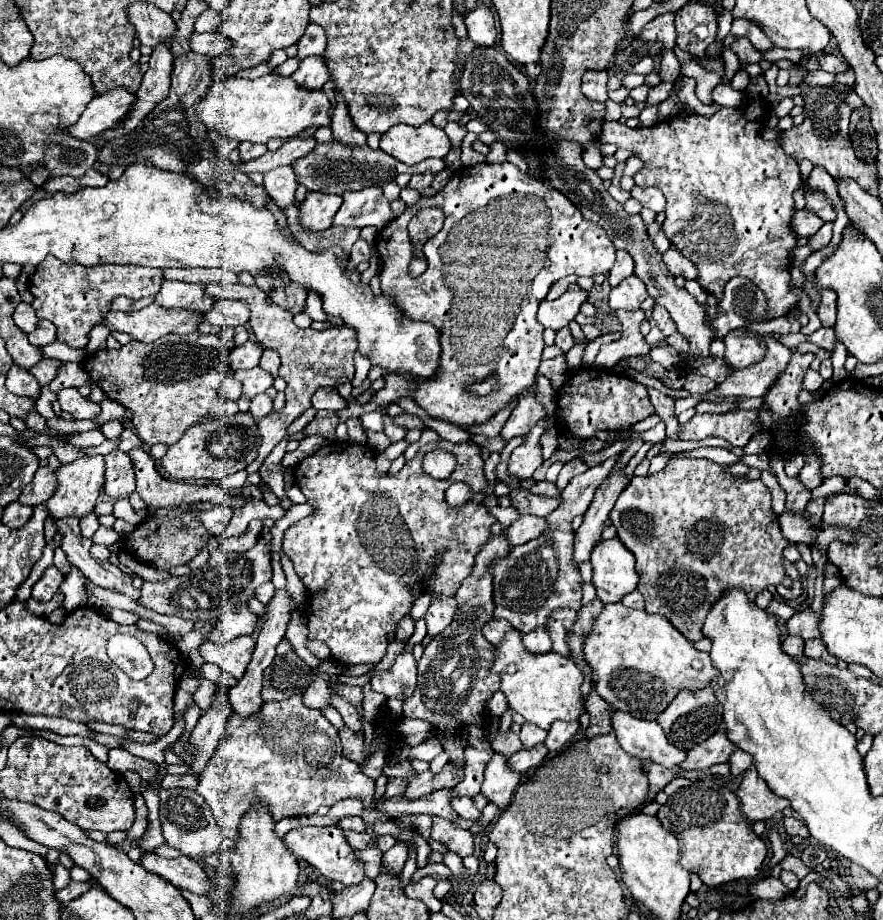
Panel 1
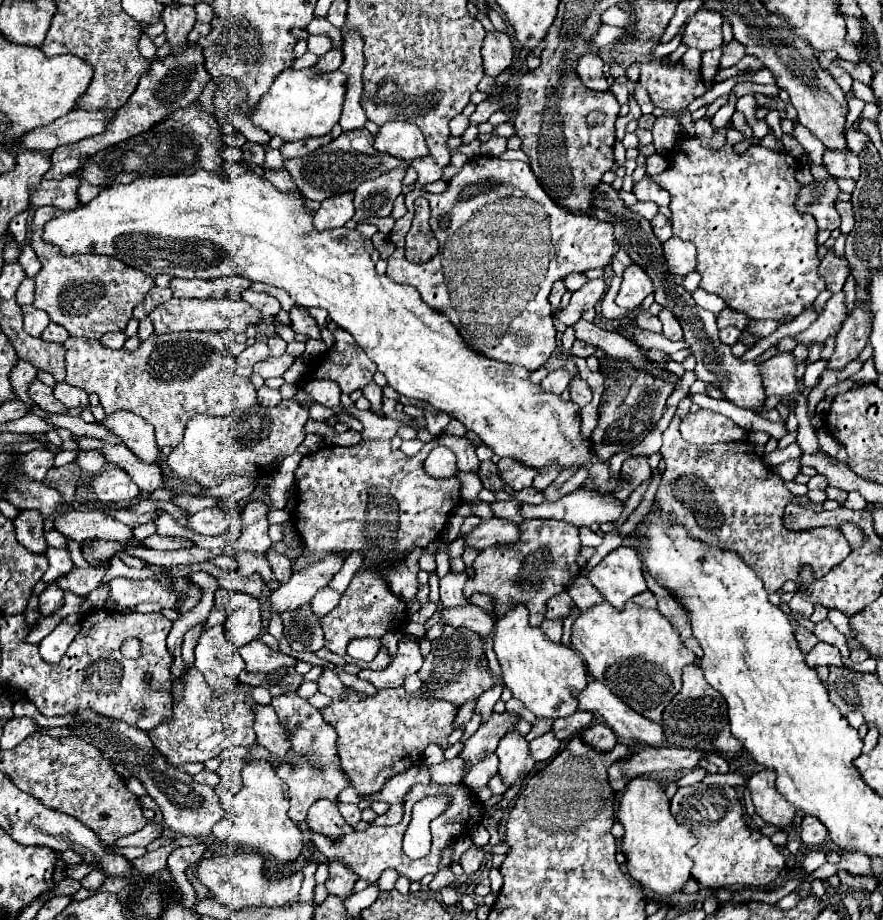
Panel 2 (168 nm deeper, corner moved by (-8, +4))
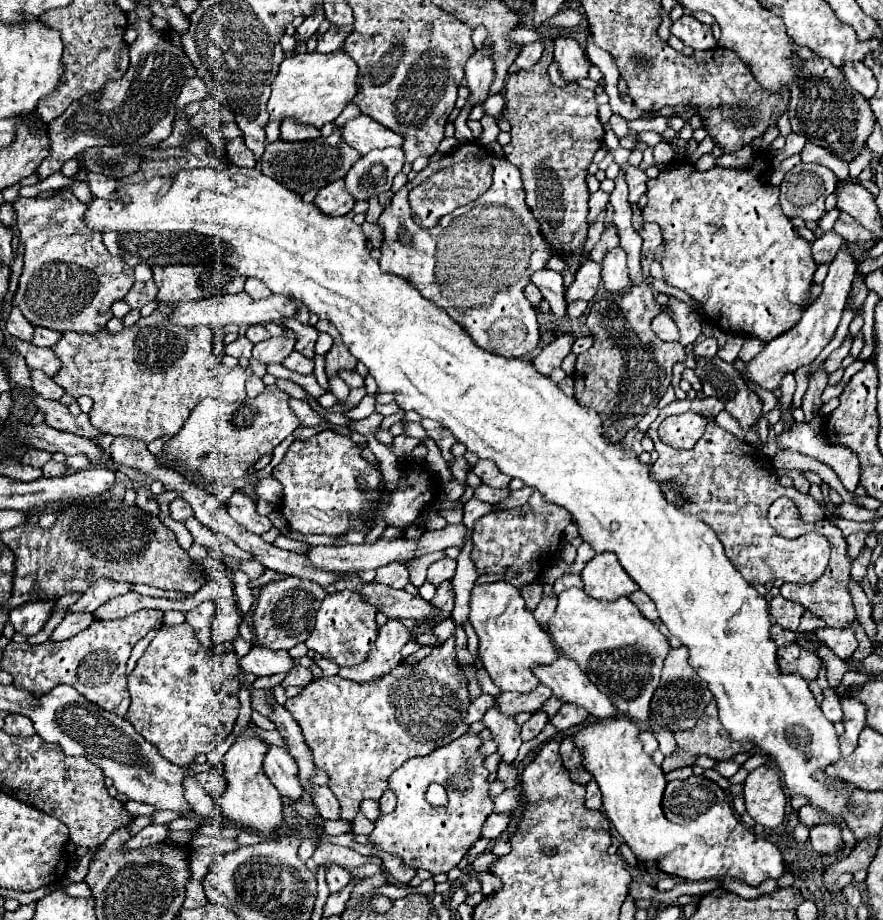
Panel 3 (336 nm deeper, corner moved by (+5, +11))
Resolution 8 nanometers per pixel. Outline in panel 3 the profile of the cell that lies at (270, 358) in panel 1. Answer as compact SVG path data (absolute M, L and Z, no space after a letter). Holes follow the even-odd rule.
M252 325L252 327L248 327L246 337L248 337L252 343L260 343L260 341L266 341L266 339L270 337L270 333L264 329L264 325Z

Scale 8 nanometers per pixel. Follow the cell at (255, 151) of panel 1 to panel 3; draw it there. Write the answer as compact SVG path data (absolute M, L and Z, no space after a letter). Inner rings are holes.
M242 137L230 139L226 149L228 149L228 159L232 161L232 165L238 165L238 167L254 167L256 165L254 153L244 145Z

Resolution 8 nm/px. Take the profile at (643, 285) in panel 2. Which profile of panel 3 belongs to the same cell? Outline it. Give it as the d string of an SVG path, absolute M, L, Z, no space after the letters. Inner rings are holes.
M620 247L608 251L608 255L604 257L602 283L604 283L604 289L610 293L624 293L626 289L630 289L626 253Z

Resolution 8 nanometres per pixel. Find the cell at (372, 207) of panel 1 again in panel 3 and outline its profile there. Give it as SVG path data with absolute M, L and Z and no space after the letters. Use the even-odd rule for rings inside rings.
M400 147L374 149L362 155L360 161L344 177L346 191L354 201L368 201L374 195L390 191L392 179L404 165L404 151Z

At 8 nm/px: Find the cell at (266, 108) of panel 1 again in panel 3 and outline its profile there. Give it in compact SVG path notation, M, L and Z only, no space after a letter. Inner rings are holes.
M342 49L322 55L322 53L302 53L286 57L280 63L280 71L272 81L272 95L268 99L270 121L296 119L302 125L312 125L320 129L324 123L334 121L342 109L356 95L358 65L342 53Z

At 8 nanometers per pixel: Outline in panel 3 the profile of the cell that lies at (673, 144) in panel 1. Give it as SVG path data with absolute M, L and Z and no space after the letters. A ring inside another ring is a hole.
M760 155L752 161L752 165L748 167L712 167L708 171L698 171L696 165L692 165L688 159L676 159L674 163L670 163L664 171L660 171L660 175L656 179L648 179L648 205L642 209L642 217L644 221L650 221L650 223L656 223L660 229L662 229L662 237L666 241L666 257L662 261L662 269L664 269L664 277L666 277L666 283L686 291L688 295L692 295L700 307L704 309L704 317L706 321L710 321L712 325L716 327L722 327L726 331L740 331L740 333L750 333L750 335L756 335L760 337L764 343L772 341L774 337L778 337L780 333L788 331L790 325L796 325L796 321L800 319L802 315L802 307L804 307L804 301L808 297L808 291L810 291L810 285L812 285L812 275L816 271L816 263L812 261L812 255L810 255L810 243L804 241L800 235L798 235L798 229L792 225L792 221L782 213L780 205L778 205L778 187L770 185L766 179L764 179L764 173L768 169L770 161L766 155Z

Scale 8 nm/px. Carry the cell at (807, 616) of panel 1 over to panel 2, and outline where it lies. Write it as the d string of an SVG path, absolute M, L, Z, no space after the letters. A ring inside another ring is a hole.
M823 620L819 624L815 624L815 636L821 640L821 642L829 642L833 644L835 648L839 648L843 660L845 660L845 666L847 664L853 664L851 658L849 658L849 648L847 648L847 638L829 622L829 620Z

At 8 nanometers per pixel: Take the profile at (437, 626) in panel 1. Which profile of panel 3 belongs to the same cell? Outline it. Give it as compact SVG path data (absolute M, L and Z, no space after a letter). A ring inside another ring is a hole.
M444 557L444 559L440 559L428 567L428 583L438 587L442 581L452 579L454 571L456 571L456 561L450 557Z

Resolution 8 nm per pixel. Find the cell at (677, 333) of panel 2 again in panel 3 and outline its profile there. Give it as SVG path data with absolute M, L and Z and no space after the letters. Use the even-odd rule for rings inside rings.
M666 311L658 313L658 315L652 319L652 329L654 329L654 333L656 333L662 341L678 341L676 323L674 323L674 319L672 319Z

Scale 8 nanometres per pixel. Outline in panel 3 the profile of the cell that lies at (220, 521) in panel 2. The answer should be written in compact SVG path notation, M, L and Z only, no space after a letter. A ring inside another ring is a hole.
M176 497L176 499L170 503L170 513L172 513L172 519L174 519L174 521L180 521L180 523L186 523L190 517L194 517L192 507L190 507L182 497Z

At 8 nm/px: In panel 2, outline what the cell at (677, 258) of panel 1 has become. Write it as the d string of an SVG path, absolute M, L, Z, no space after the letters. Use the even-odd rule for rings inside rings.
M675 236L669 238L667 242L663 242L663 256L667 262L669 274L673 274L673 276L689 274L697 262L695 246L691 242L685 242Z

